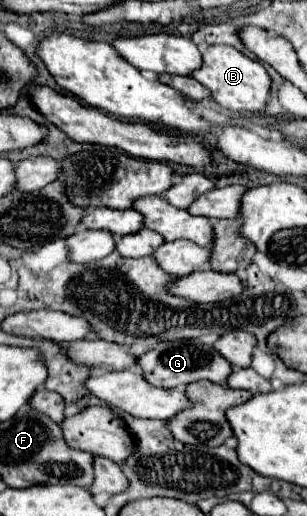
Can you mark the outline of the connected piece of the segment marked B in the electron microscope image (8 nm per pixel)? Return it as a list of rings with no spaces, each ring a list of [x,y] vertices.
[[[210,45],[202,53],[202,67],[192,73],[192,77],[202,83],[212,99],[230,109],[230,111],[252,111],[252,113],[262,113],[266,109],[266,103],[270,99],[270,77],[262,63],[248,59],[234,47],[224,47],[224,45]]]

